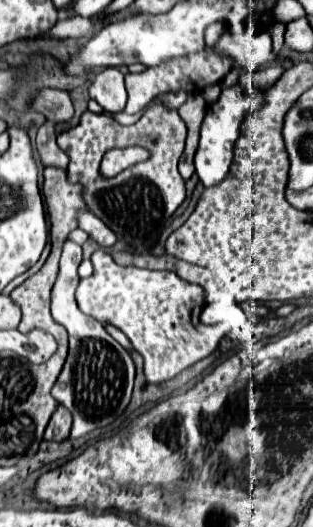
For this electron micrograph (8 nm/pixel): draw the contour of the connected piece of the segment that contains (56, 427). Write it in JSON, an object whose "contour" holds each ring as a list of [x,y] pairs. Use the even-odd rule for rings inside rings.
{"contour":[[[59,405],[59,409],[55,411],[55,415],[51,417],[43,439],[45,441],[65,441],[69,437],[69,429],[71,429],[71,413],[67,409],[63,409],[63,405]]]}

